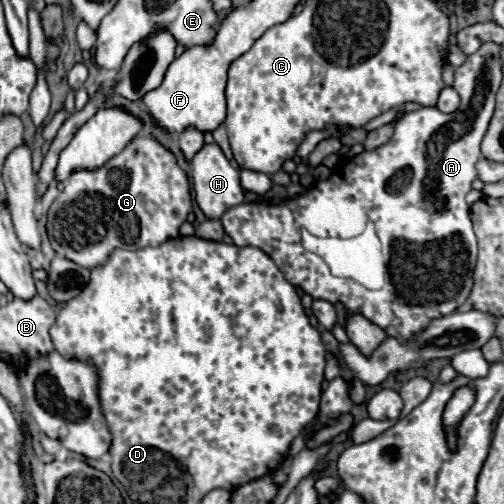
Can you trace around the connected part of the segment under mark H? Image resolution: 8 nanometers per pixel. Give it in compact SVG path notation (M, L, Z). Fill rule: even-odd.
M205 144L191 160L191 168L193 168L193 188L195 188L195 200L199 204L199 208L205 212L205 216L209 218L219 218L227 208L235 206L235 204L243 204L245 202L245 194L241 188L241 180L239 180L239 170L231 166L231 162L225 158L223 150L219 148L219 144Z

